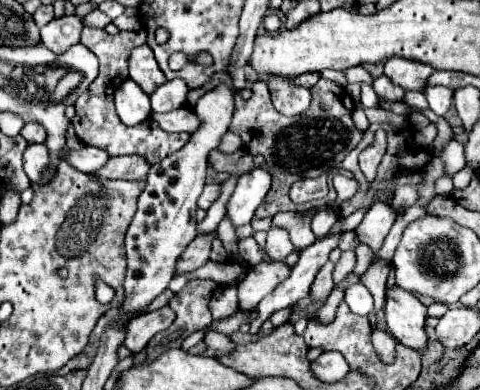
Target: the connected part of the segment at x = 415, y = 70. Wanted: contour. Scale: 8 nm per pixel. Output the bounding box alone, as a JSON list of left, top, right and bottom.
[384,58,434,92]

